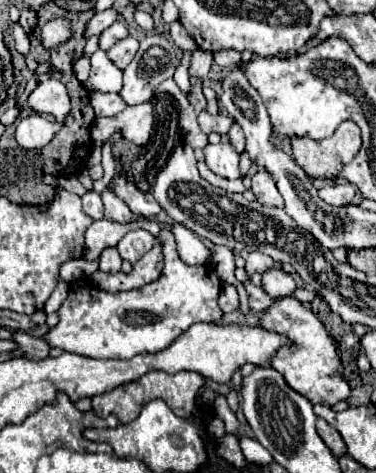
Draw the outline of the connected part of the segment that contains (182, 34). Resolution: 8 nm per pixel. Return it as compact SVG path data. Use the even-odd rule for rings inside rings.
M174 21L172 25L170 25L170 37L172 37L172 41L182 49L182 51L192 51L192 49L198 49L198 45L194 43L194 39L186 33L186 29L180 25L180 21Z

